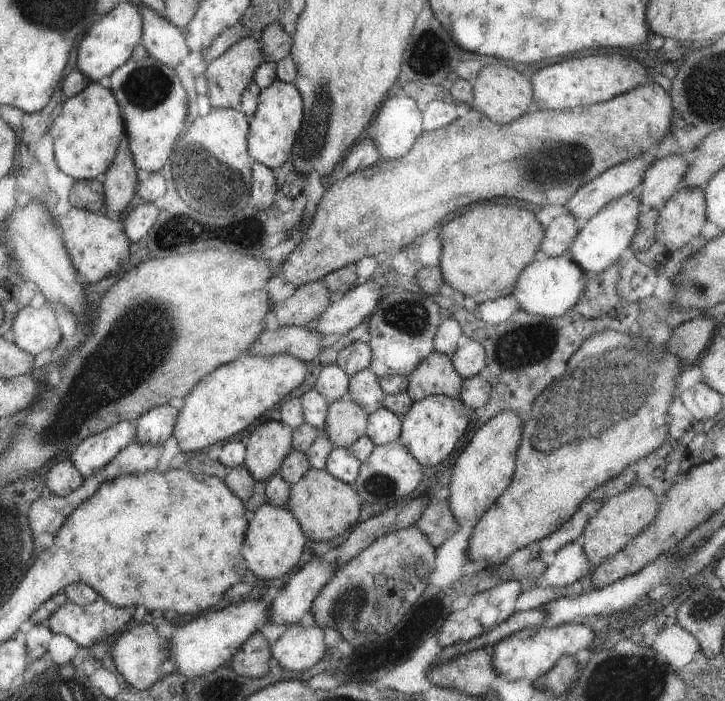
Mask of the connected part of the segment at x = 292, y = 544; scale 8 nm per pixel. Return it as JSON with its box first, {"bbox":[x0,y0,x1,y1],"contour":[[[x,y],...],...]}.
{"bbox":[242,471,306,580],"contour":[[[278,471],[265,481],[265,503],[253,512],[247,523],[242,542],[243,570],[250,571],[256,578],[270,580],[279,578],[295,566],[306,545],[306,538],[299,528],[299,523],[289,510],[284,507],[287,502],[290,484],[287,484]]]}

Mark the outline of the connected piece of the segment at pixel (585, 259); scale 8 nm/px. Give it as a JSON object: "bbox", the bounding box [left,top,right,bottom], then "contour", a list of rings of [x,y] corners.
{"bbox":[565,193,644,273],"contour":[[[630,193],[608,202],[595,216],[591,216],[571,240],[565,256],[575,262],[583,272],[598,273],[618,261],[619,254],[631,244],[637,234],[637,220],[644,209]]]}

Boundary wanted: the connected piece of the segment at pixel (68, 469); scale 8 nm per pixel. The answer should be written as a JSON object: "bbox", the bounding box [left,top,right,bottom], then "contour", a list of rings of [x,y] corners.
{"bbox":[45,458,83,496],"contour":[[[68,458],[57,459],[52,462],[51,468],[45,474],[46,493],[55,496],[67,496],[77,490],[83,482],[83,477]]]}

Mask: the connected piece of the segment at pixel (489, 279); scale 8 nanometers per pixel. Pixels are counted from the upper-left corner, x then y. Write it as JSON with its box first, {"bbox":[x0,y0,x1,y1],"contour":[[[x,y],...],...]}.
{"bbox":[410,202,543,304],"contour":[[[493,202],[471,204],[463,214],[441,224],[441,228],[439,228],[439,242],[441,242],[439,266],[419,268],[413,276],[410,286],[430,296],[435,294],[439,290],[439,286],[443,286],[445,283],[461,296],[472,298],[476,304],[510,295],[519,272],[523,270],[523,266],[527,266],[531,262],[533,255],[539,248],[539,242],[543,240],[543,229],[539,226],[539,222],[535,222],[533,214],[523,208],[503,206],[503,204],[493,204]]]}

